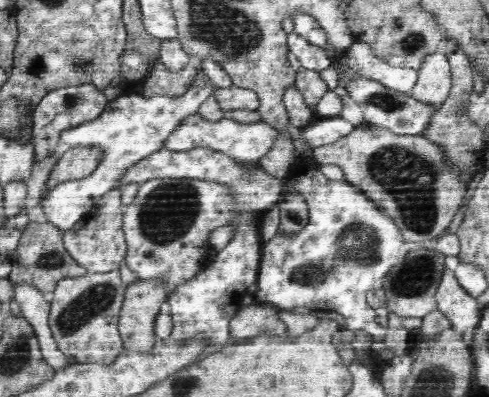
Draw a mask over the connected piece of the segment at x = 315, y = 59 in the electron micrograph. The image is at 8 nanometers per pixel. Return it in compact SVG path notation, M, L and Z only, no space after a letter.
M295 31L288 33L287 45L303 68L320 71L331 66L331 59L326 50L308 42L306 37Z

